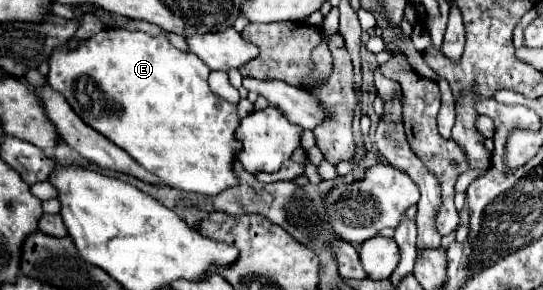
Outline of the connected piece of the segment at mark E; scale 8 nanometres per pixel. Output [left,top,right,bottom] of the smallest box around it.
[47,27,241,195]

